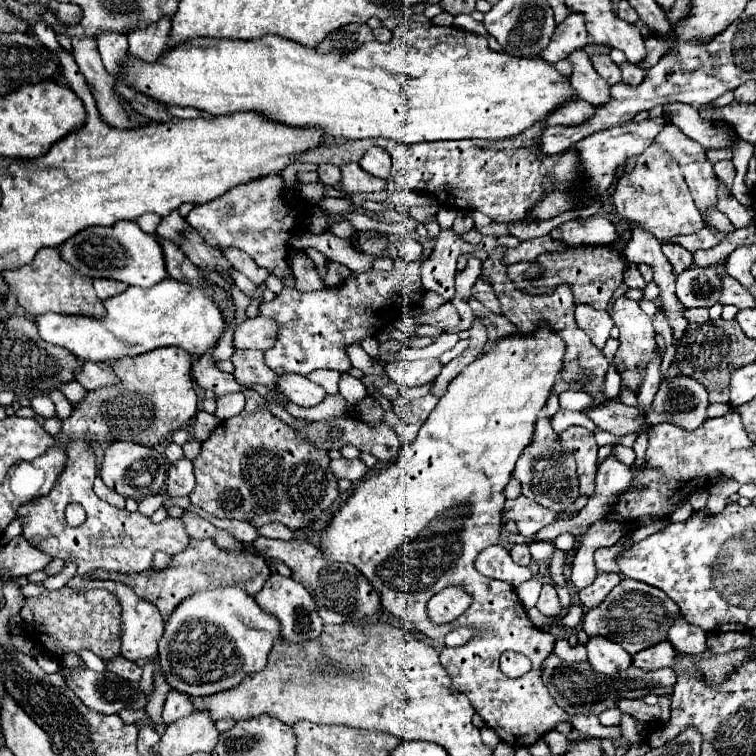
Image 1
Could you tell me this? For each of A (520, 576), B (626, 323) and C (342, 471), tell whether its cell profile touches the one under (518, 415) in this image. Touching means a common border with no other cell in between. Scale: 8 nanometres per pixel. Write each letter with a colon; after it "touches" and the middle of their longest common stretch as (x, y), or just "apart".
A: touches (486, 575)
B: apart
C: touches (362, 479)

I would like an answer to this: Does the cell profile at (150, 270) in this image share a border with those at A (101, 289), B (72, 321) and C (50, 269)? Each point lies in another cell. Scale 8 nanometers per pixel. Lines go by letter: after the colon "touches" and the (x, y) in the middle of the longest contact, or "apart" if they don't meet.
A: touches (113, 279)
B: touches (148, 287)
C: touches (72, 265)

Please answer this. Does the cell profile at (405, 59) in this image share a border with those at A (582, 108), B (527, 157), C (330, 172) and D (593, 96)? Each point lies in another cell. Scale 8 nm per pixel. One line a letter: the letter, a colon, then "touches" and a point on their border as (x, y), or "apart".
A: touches (559, 107)
B: touches (440, 139)
C: apart
D: touches (573, 88)

